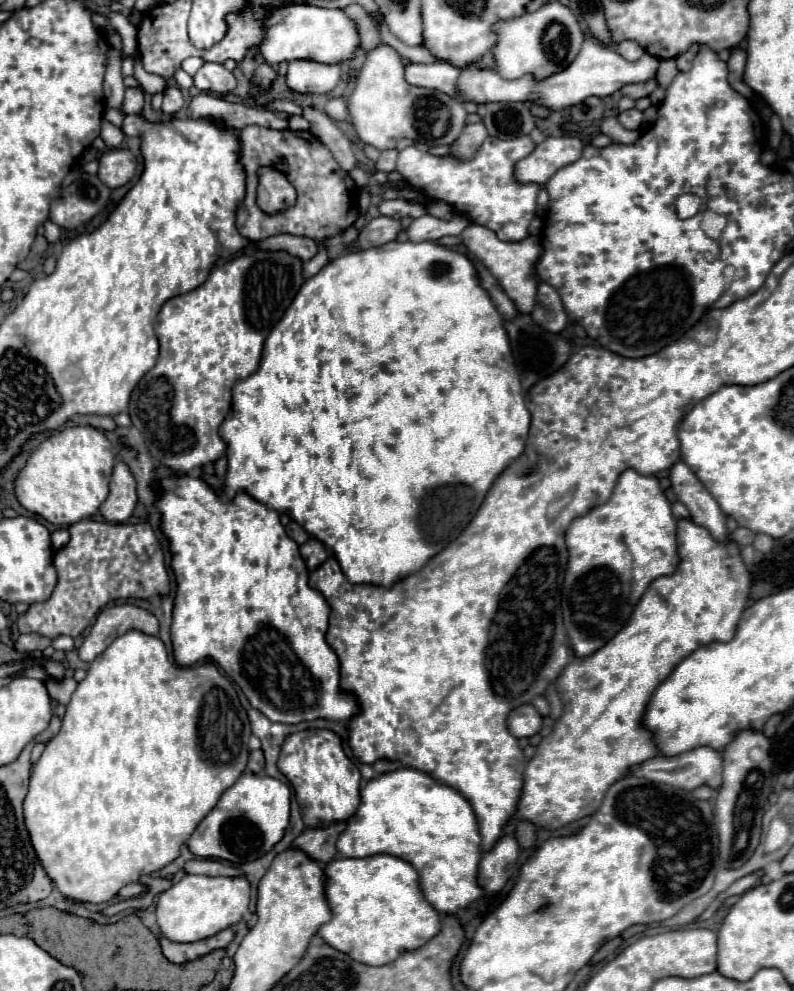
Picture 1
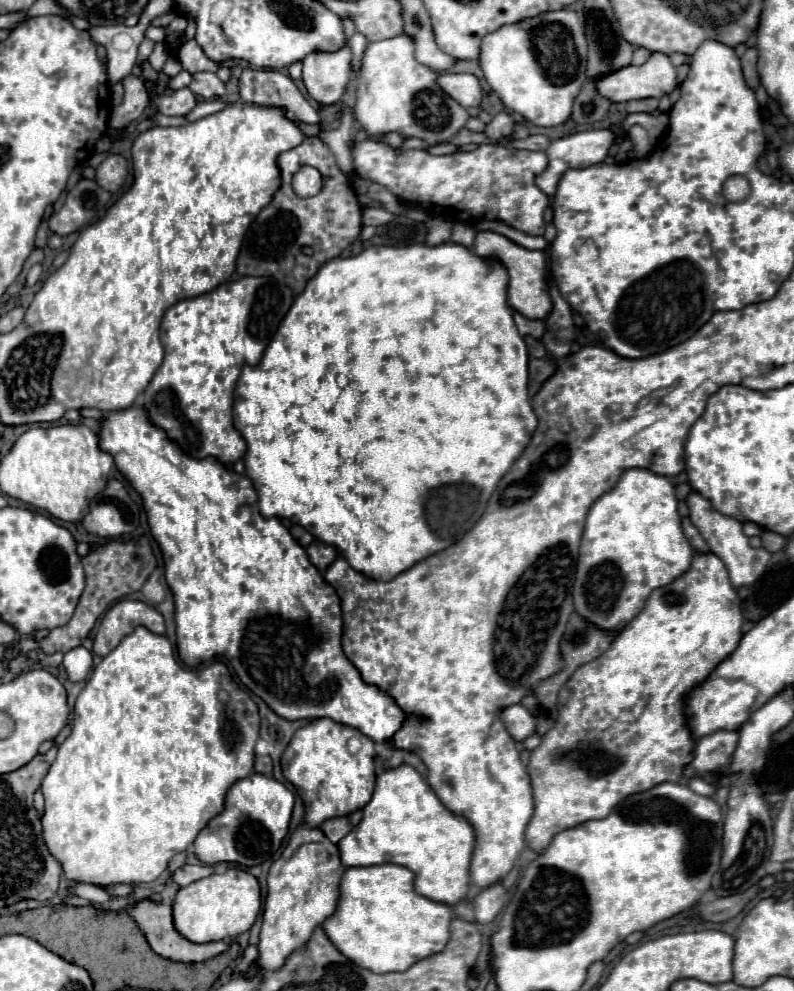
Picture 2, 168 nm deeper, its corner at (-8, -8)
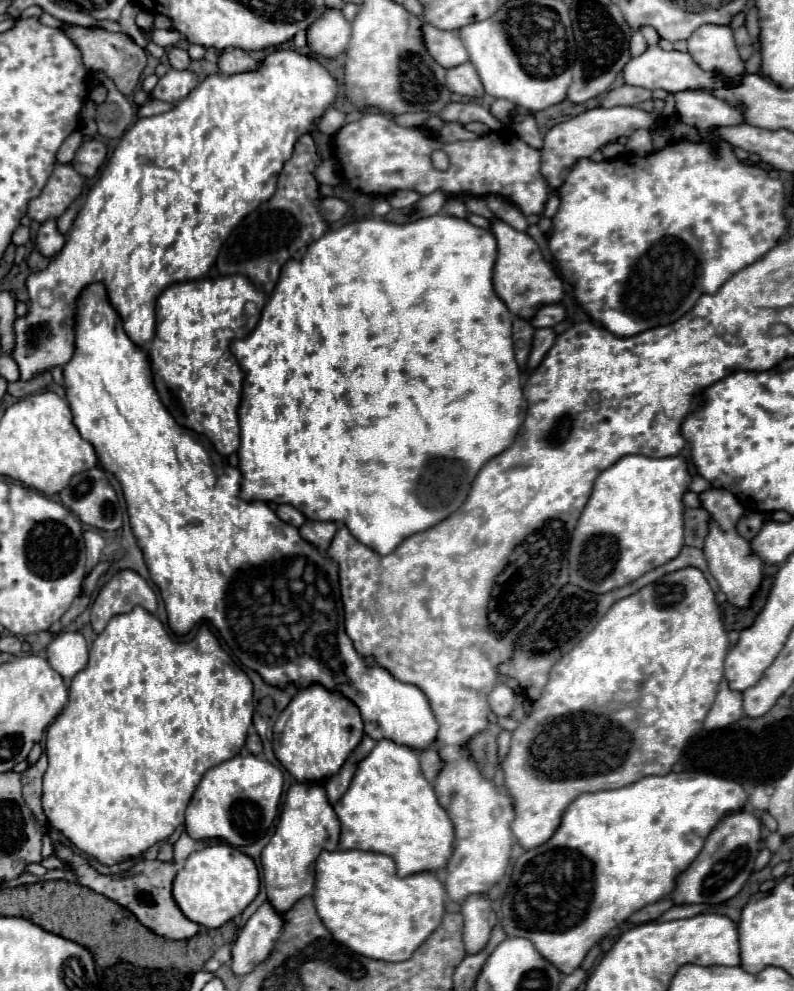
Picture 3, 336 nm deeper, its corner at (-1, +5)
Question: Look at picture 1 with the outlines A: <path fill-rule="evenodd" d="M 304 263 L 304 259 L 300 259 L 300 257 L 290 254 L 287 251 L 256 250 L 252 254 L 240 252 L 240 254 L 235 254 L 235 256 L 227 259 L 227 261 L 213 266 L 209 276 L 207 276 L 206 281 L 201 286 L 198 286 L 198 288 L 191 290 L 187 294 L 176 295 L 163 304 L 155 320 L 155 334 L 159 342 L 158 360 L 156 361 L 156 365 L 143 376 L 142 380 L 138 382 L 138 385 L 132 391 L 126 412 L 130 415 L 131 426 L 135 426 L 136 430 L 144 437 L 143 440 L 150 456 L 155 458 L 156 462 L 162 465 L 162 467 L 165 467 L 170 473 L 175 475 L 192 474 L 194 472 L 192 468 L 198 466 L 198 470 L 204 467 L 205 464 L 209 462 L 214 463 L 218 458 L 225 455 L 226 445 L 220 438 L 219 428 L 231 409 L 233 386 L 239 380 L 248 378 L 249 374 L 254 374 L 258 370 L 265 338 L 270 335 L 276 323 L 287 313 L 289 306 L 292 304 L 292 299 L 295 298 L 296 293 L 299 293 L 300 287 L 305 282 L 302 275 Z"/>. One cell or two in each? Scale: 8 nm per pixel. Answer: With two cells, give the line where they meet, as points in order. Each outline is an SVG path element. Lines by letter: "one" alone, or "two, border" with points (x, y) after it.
A: one

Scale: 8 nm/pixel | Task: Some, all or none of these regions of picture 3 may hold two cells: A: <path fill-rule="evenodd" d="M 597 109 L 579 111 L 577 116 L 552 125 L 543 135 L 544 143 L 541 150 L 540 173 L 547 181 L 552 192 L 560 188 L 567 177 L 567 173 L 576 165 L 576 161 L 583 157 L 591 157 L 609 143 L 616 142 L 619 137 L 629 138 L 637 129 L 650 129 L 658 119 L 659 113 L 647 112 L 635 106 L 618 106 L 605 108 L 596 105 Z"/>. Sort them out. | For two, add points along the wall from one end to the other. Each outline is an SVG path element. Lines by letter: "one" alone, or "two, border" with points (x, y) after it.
A: one

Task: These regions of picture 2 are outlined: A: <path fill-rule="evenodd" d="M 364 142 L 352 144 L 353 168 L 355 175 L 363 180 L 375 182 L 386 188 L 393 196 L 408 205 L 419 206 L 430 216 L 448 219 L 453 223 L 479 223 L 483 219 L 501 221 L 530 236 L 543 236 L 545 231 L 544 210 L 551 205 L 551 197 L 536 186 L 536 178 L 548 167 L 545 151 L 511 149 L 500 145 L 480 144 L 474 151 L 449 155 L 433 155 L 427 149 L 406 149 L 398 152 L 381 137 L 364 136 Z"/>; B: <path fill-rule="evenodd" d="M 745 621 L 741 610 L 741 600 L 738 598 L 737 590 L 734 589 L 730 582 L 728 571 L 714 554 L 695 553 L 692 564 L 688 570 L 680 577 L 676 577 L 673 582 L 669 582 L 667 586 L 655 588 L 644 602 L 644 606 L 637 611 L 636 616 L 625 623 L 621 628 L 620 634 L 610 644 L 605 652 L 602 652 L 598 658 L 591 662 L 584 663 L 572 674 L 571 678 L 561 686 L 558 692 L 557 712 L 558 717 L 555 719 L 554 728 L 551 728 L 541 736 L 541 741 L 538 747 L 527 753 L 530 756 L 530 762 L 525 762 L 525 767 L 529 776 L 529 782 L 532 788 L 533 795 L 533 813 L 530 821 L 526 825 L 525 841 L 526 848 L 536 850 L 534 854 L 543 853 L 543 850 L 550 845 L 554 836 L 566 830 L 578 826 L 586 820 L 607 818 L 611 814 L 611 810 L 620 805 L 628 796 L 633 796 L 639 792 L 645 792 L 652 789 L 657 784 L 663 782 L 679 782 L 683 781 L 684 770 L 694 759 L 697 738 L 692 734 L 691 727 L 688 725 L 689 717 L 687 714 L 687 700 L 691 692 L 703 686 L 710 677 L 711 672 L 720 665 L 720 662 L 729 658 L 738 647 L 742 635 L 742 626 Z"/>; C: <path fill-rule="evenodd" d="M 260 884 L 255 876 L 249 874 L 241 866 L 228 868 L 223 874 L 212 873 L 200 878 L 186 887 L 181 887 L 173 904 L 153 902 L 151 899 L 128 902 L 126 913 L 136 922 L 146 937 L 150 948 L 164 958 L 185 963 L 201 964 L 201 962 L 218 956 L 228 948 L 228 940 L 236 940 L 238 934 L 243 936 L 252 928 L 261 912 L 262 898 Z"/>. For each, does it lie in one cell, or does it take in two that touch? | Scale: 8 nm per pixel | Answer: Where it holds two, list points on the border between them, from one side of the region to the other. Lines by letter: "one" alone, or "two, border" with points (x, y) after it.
A: one
B: one
C: two, border (173, 904), (171, 906), (173, 925), (186, 938), (194, 942), (227, 940)

